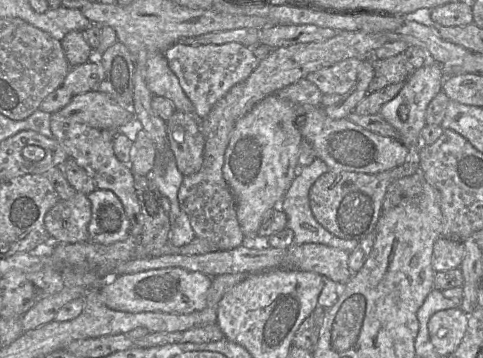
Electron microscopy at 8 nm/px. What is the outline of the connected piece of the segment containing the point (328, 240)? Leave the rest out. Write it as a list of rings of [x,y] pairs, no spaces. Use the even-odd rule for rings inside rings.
[[[317,158],[311,165],[300,168],[279,206],[287,215],[287,227],[289,227],[294,233],[294,245],[316,243],[351,253],[356,248],[359,241],[345,240],[336,237],[316,221],[311,210],[309,200],[310,189],[315,181],[328,171],[329,168],[326,163],[319,158]]]

